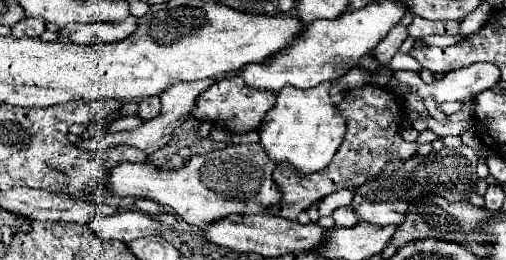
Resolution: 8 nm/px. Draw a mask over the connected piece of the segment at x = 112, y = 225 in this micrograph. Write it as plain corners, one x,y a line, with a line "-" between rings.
96,216
94,220
90,220
90,230
100,236
102,240
122,240
122,242
130,242
134,238
140,236
148,236
148,234
160,234
160,222
152,220
150,216

